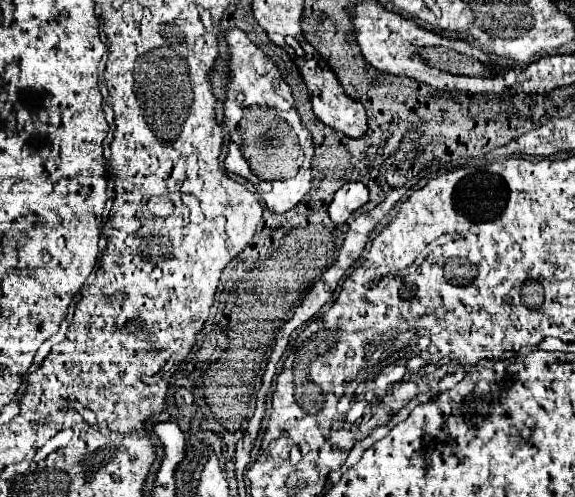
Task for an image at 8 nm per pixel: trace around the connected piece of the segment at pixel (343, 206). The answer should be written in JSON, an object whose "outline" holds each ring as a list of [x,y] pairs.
{"outline":[[[348,182],[344,184],[336,194],[334,200],[330,202],[328,214],[332,218],[332,222],[342,224],[348,220],[348,216],[358,210],[360,206],[364,206],[368,202],[368,186],[362,182]]]}

